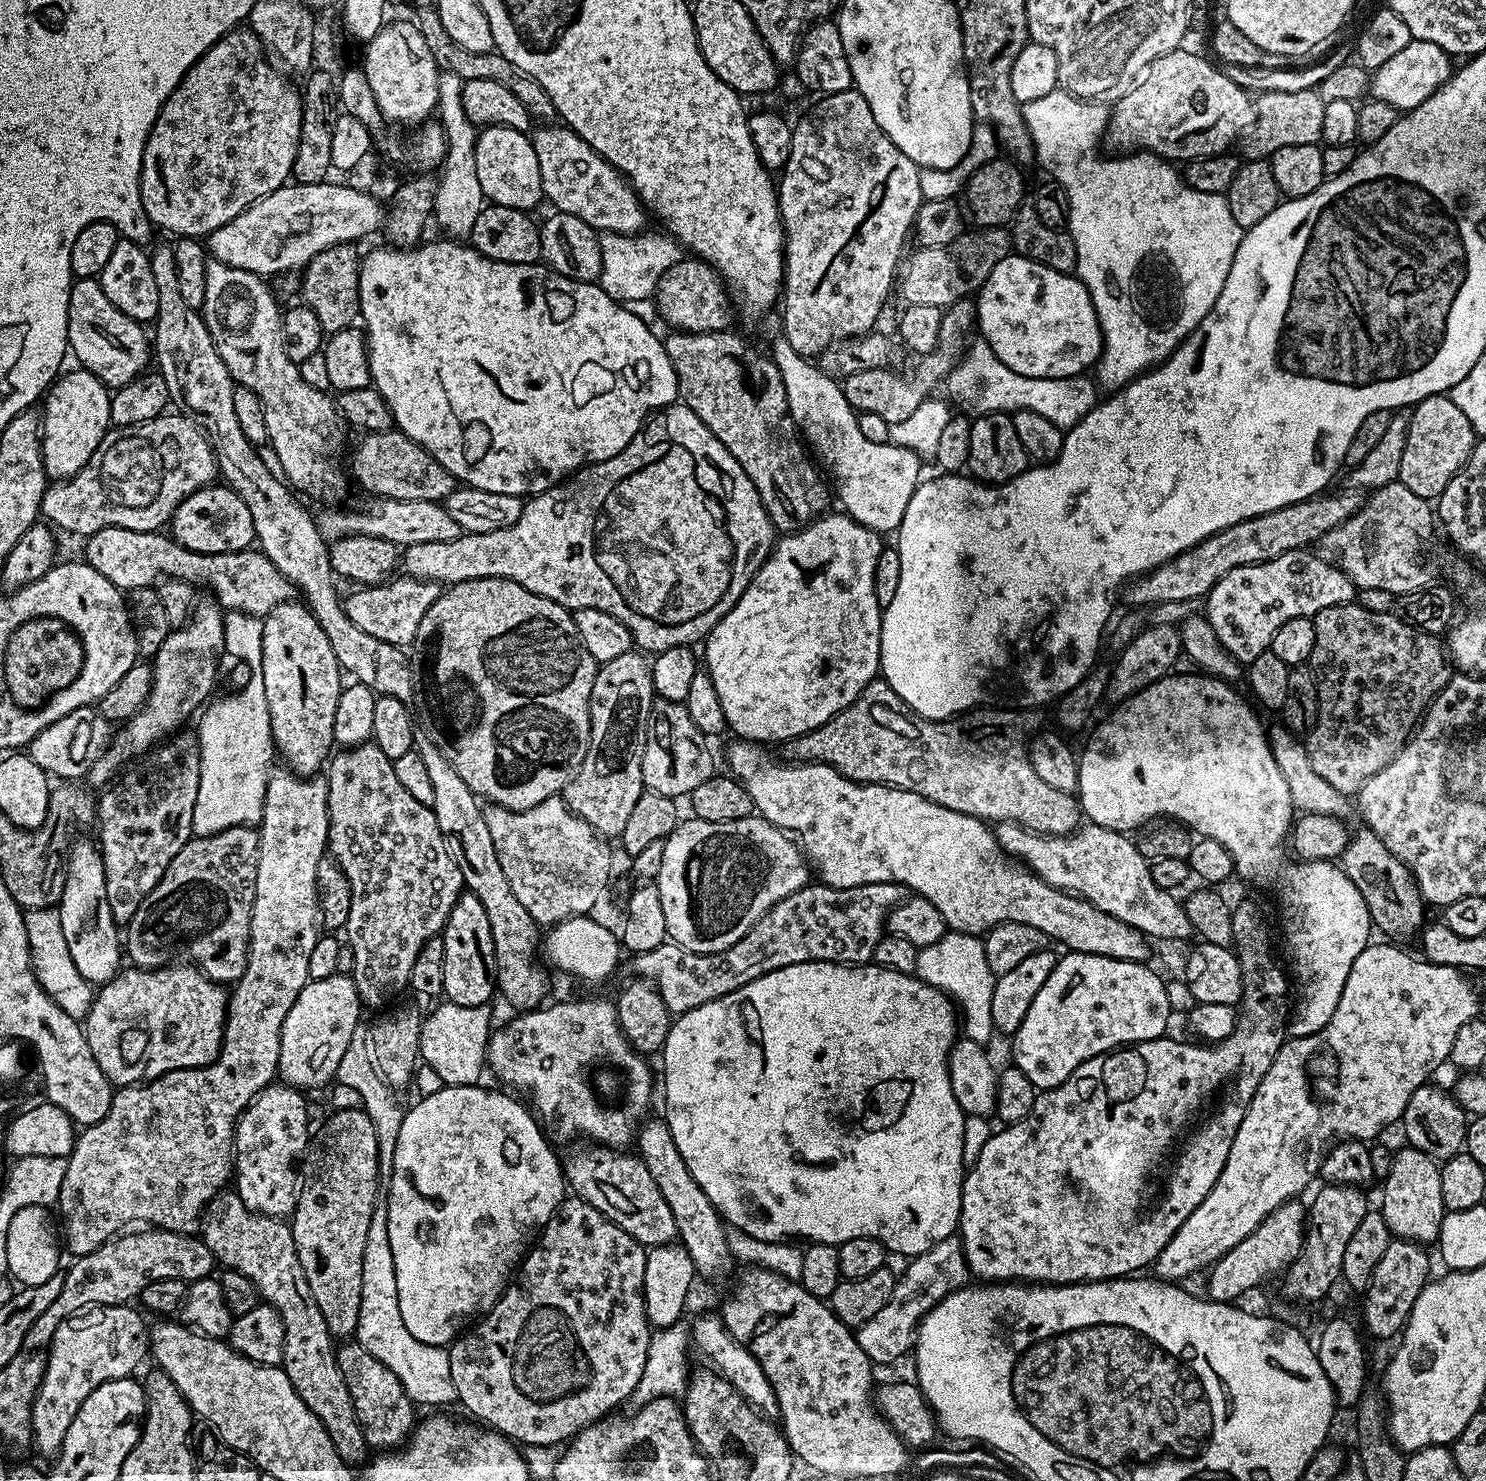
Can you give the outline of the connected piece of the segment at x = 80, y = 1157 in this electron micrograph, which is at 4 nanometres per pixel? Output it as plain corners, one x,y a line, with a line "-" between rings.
284,766
273,767
268,773
266,792
260,823
258,825
260,841
258,842
258,854
256,855
256,889
254,890
254,906
250,918
250,934
248,935
248,961
242,978
236,981
228,997
228,1019
224,1022
224,1041
220,1052
216,1055
216,1061
208,1064
205,1068
179,1068
168,1072
157,1080
149,1080
143,1084
129,1084
120,1086
113,1091
110,1110
106,1110
106,1118
102,1122
94,1122
87,1125
75,1137
72,1152
66,1157
66,1178
62,1178
62,1190
58,1201
60,1216
59,1223
62,1225
62,1240
72,1251
73,1257
90,1254
95,1248
102,1247
107,1240
125,1231
126,1226
132,1226
135,1220
139,1223
153,1228
165,1228
171,1232
195,1233
201,1227
202,1217
208,1203
220,1192
229,1187
234,1176
234,1153
232,1151
232,1139
236,1133
238,1118
246,1110
246,1106
255,1098
266,1085
273,1083
280,1066
280,1039
282,1038
282,1022
286,1014
290,1014
290,1006
294,1006
294,998
302,994
302,990
308,985
308,971
310,970
310,954
314,951
314,942
318,935
318,925
322,917
318,906
318,890
316,889
315,872
318,870
318,862
326,854
328,847
328,781
323,775
317,774
310,777
297,776
295,772

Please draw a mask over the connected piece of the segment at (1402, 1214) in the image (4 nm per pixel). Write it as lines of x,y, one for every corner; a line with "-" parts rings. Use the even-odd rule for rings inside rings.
1404,1146
1392,1157
1390,1174
1382,1181
1384,1197
1378,1210
1386,1218
1386,1226
1397,1240
1412,1240
1421,1246
1435,1245
1440,1239
1446,1211
1442,1202
1442,1178
1440,1164
1431,1160
1422,1150

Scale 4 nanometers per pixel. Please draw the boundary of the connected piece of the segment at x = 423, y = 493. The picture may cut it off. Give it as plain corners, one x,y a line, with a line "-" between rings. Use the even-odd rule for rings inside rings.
389,430
386,432
365,432
359,437
356,449
352,452
352,476
368,492
373,492
373,497
386,500
409,500
410,502
443,502
444,499
455,492
458,481
418,442
414,442
405,432

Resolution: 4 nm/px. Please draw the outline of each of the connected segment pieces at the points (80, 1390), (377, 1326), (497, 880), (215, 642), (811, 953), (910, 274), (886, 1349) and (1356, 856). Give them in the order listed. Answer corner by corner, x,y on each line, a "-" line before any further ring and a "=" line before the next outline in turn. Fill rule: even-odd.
93,1304
75,1316
67,1316
54,1330
44,1377
32,1403
32,1444
47,1458
59,1452
62,1438
66,1438
66,1430
70,1430
70,1422
74,1422
82,1402
102,1382
131,1377
144,1356
146,1360
149,1355
149,1325
144,1325
145,1317
133,1308
128,1304
=
384,1194
376,1197
370,1231
366,1234
366,1254
362,1254
362,1310
358,1310
354,1340
370,1354
374,1354
374,1358
378,1358
384,1368
389,1368
396,1374
413,1405
448,1404
456,1400
448,1348
418,1342
418,1338
414,1338
410,1330
406,1330
406,1322
402,1322
402,1310
398,1310
394,1254
390,1250
388,1197
=
417,730
412,742
415,752
426,766
430,782
434,785
434,802
430,807
436,816
438,830
442,830
444,835
444,845
454,858
458,870
462,870
465,889
472,892
478,902
482,902
486,918
490,918
499,995
504,995
516,1010
541,1007
545,1003
544,995
548,992
548,976
544,973
545,965
538,955
542,948
542,928
534,922
534,918
530,918
530,914
526,914
526,906
518,902
510,882
506,882
506,874
502,874
502,866
498,863
498,854
494,854
494,842
490,838
490,829
486,826
481,801
470,790
470,786
462,782
458,770
450,766
450,762
441,754
440,747
427,731
=
201,599
197,603
184,627
175,629
168,635
166,642
162,642
152,664
152,689
147,702
135,716
131,716
121,727
124,728
121,732
119,729
115,733
108,749
100,756
98,762
94,762
94,766
86,777
89,785
104,783
107,785
129,763
127,760
131,756
143,757
145,753
155,748
165,738
173,735
183,725
180,723
192,711
195,713
197,710
203,709
206,701
213,695
211,692
212,687
216,684
216,659
219,656
221,658
224,652
223,624
225,613
215,599
207,599
=
809,882
800,888
794,894
790,894
786,898
782,898
782,902
778,902
769,910
762,918
758,918
758,922
754,922
754,926
750,926
750,930
742,938
738,938
738,942
734,942
734,946
730,946
726,950
718,950
717,952
695,952
694,950
686,950
680,944
665,942
662,946
658,946
654,950
646,950
645,952
637,952
631,957
628,968
636,978
643,978
656,986
656,991
660,997
666,1002
668,1011
673,1014
681,1012
689,1012
698,1006
702,1006
706,1002
714,1002
720,1000
726,994
730,994
734,990
738,990
742,986
746,986
750,982
754,982
758,978
762,978
766,974
770,974
774,970
782,970
786,966
798,966
802,962
830,962
831,964
866,964
872,960
874,954
874,946
878,946
878,942
886,934
886,925
888,916
892,913
893,908
905,899
906,892
899,884
891,884
890,882
874,882
873,884
863,884
862,886
854,886
853,888
835,888
823,882
=
977,227
975,231
965,231
964,235
954,238
954,242
946,242
946,246
915,249
908,266
905,270
903,267
898,276
898,296
900,292
905,305
938,306
943,310
979,293
986,278
990,278
990,270
1013,251
1013,246
1007,227
=
955,1235
945,1236
942,1242
938,1242
930,1250
913,1255
908,1264
908,1269
899,1273
894,1294
870,1322
866,1322
861,1328
855,1329
858,1346
871,1359
873,1365
892,1364
900,1360
904,1355
913,1351
916,1343
916,1330
921,1320
933,1308
942,1302
951,1292
965,1287
970,1273
964,1262
962,1245
=
1367,826
1353,831
1348,838
1348,845
1338,857
1340,869
1358,886
1358,894
1362,894
1362,902
1366,902
1366,910
1370,914
1373,925
1385,932
1385,937
1412,936
1425,927
1424,911
1426,905
1420,896
1415,878
1410,870
1386,846
1378,834
1374,834

